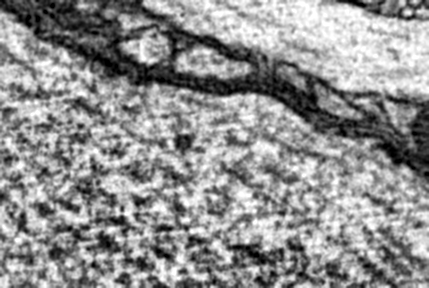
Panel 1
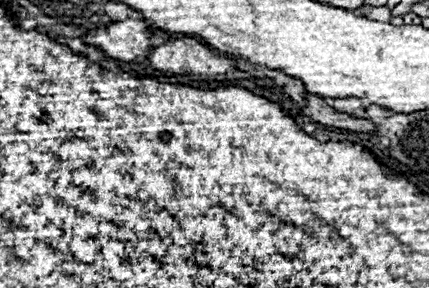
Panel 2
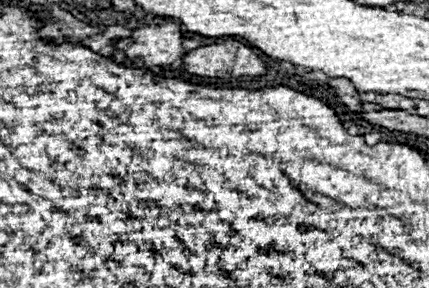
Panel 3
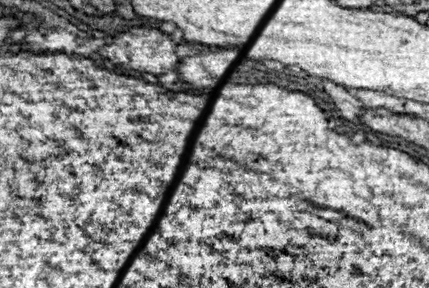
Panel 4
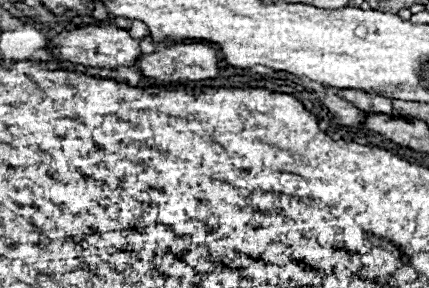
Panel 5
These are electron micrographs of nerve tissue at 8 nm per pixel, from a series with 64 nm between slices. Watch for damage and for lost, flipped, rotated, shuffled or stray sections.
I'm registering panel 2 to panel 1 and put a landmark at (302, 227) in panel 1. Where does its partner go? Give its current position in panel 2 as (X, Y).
(278, 228)

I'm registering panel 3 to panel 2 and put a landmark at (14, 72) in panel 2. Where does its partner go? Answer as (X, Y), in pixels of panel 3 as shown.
(57, 80)

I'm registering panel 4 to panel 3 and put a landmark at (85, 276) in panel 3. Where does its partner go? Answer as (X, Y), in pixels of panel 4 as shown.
(86, 283)

